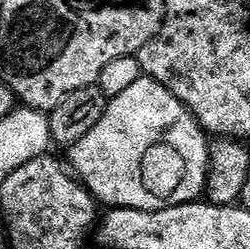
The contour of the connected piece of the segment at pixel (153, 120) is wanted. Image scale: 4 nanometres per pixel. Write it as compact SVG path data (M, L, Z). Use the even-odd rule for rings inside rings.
M141 76L136 83L132 84L130 88L126 88L120 95L107 99L107 106L103 116L90 132L87 132L80 140L70 146L67 151L69 152L67 161L70 163L73 175L79 179L85 189L92 193L92 197L96 199L97 203L104 205L105 202L105 207L108 208L121 206L122 208L134 208L135 210L165 210L171 206L181 206L187 202L197 201L203 195L204 181L208 175L209 145L209 135L196 123L196 117L165 86L158 84L156 79Z

